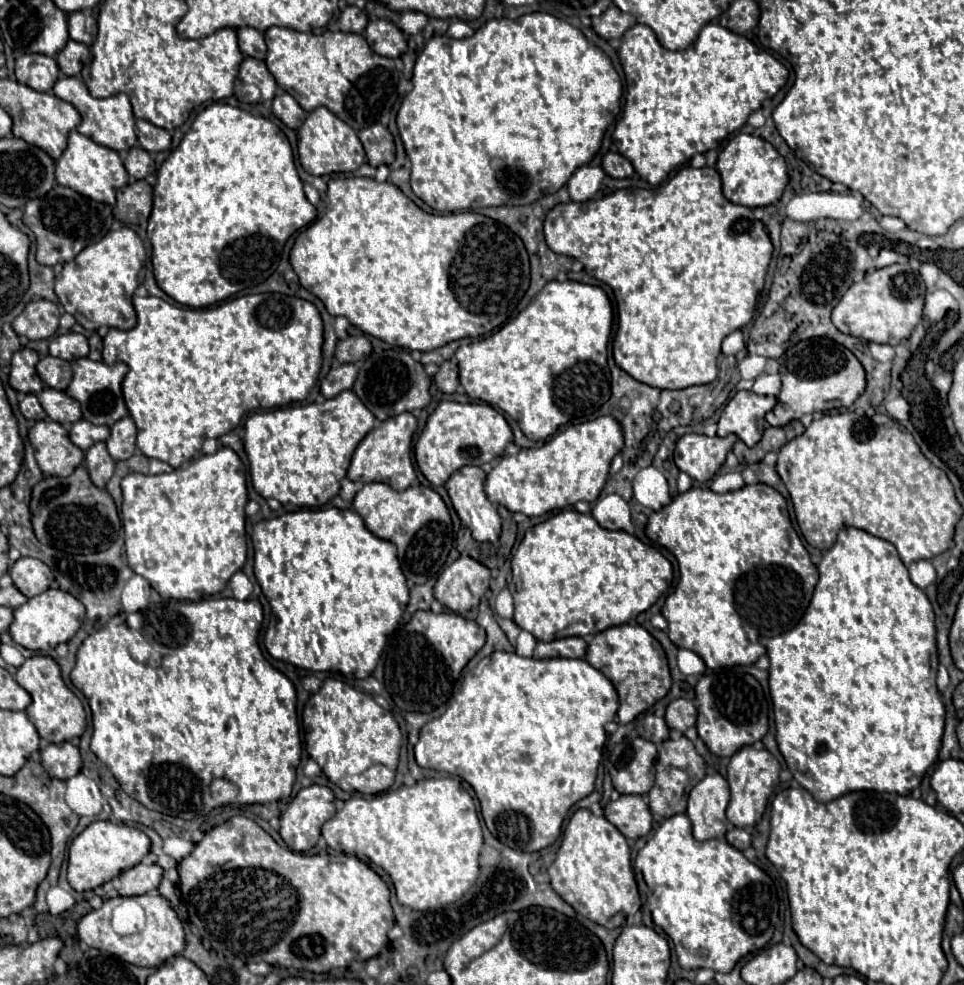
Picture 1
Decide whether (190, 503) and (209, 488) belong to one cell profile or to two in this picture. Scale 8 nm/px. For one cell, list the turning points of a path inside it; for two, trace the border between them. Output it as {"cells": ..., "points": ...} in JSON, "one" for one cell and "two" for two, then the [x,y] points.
{"cells":"one","points":[[200,497]]}

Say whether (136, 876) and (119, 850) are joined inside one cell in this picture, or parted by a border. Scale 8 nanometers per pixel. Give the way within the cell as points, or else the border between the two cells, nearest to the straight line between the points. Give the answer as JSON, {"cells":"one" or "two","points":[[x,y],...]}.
{"cells":"two","points":[[101,887],[107,881],[111,881],[111,879],[118,877],[127,869],[131,869],[131,867],[144,861]]}

